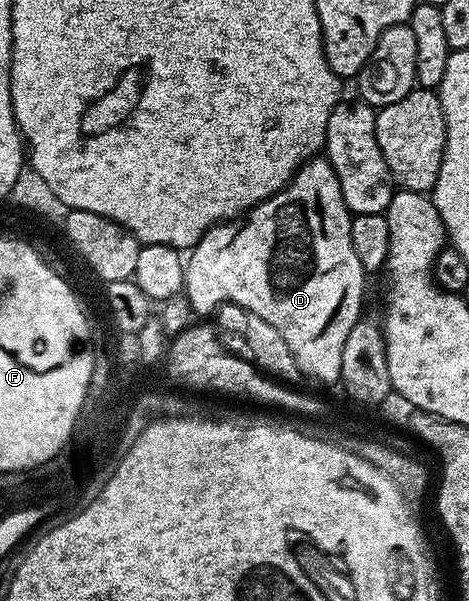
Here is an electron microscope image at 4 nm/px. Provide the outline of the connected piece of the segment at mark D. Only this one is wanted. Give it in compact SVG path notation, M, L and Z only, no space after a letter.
M325 158L307 160L281 191L246 213L247 221L240 228L235 222L217 224L190 249L185 260L183 287L193 312L201 314L222 304L236 304L244 308L245 313L260 316L281 332L304 377L312 376L323 384L334 380L336 383L341 377L341 350L345 350L345 338L349 338L349 330L353 330L365 312L365 273L353 250L351 218L333 166Z

